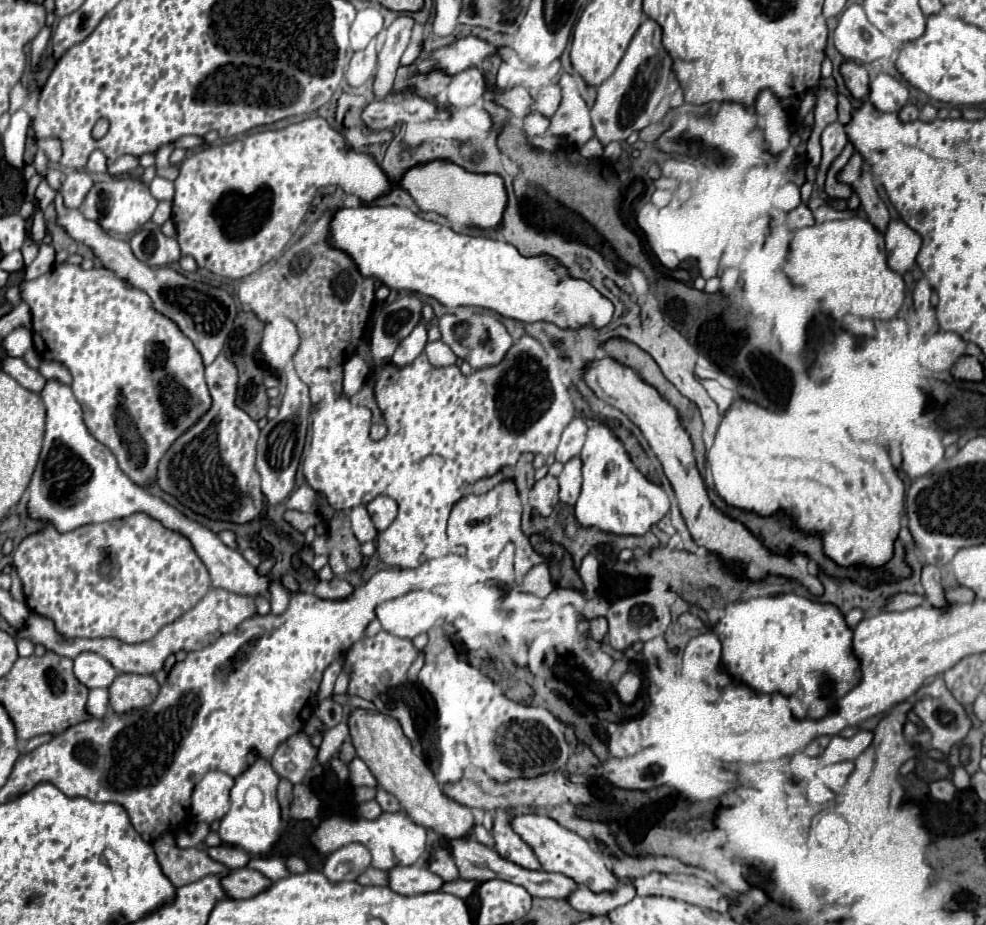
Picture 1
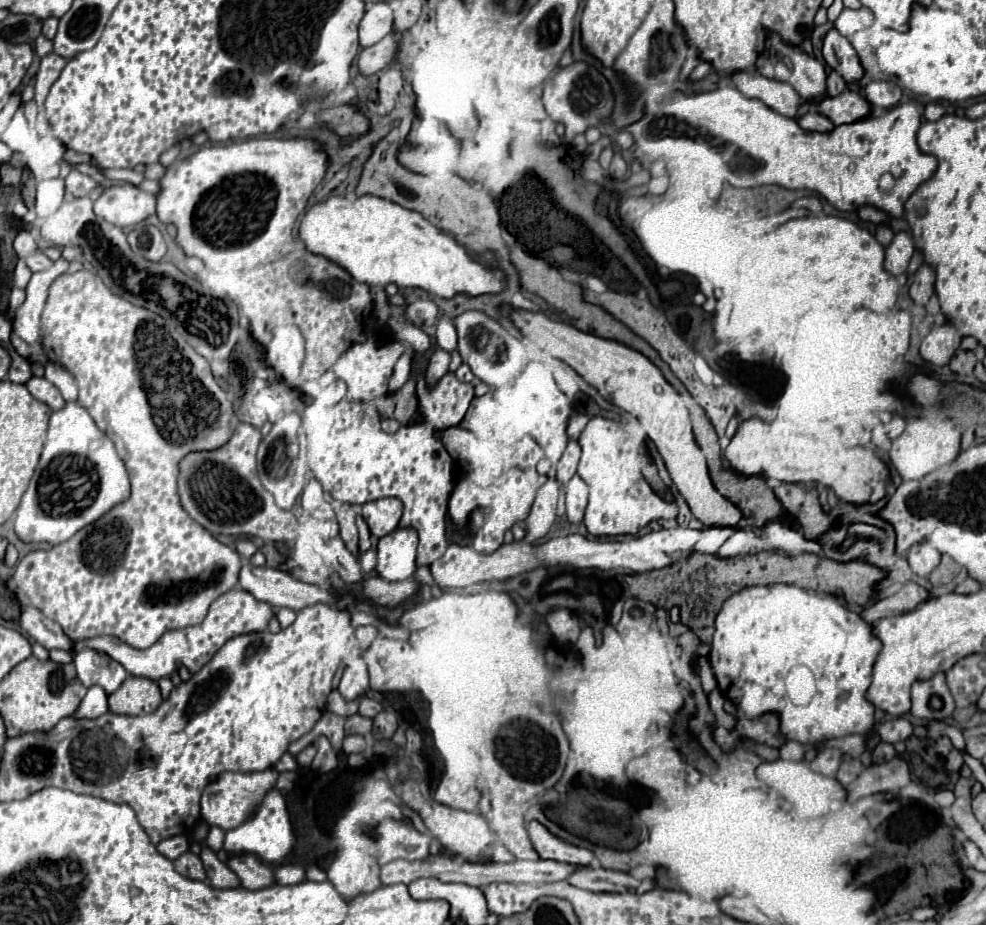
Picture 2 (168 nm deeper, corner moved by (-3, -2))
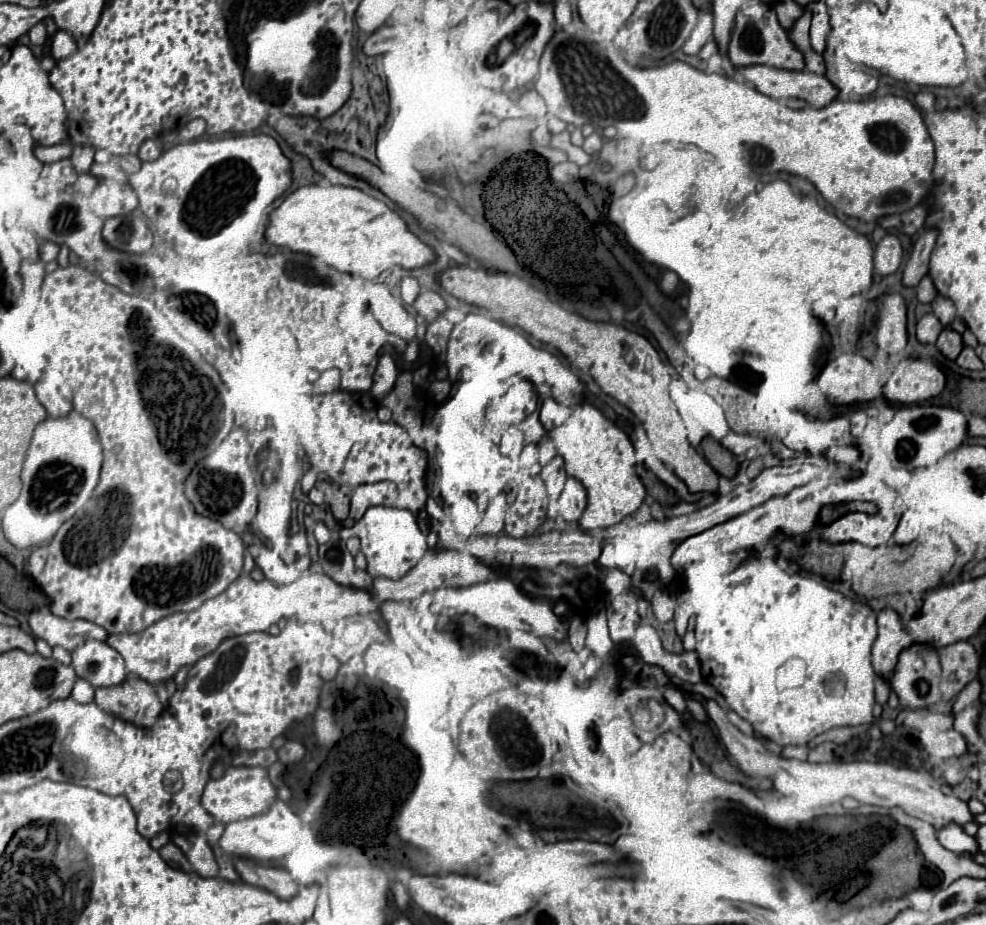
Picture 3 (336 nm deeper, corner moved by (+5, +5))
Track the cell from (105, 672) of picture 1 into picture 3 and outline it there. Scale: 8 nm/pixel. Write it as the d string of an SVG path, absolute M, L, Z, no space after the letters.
M86 641L72 653L72 667L78 677L94 687L112 687L126 681L126 665L122 655L108 643Z

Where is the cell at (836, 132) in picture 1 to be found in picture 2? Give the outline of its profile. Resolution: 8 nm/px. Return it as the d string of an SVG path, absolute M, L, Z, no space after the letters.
M810 106L808 114L802 116L798 120L798 124L804 130L814 130L814 132L820 132L820 134L826 134L826 130L834 130L834 124L824 114L818 114L818 110L814 106Z

